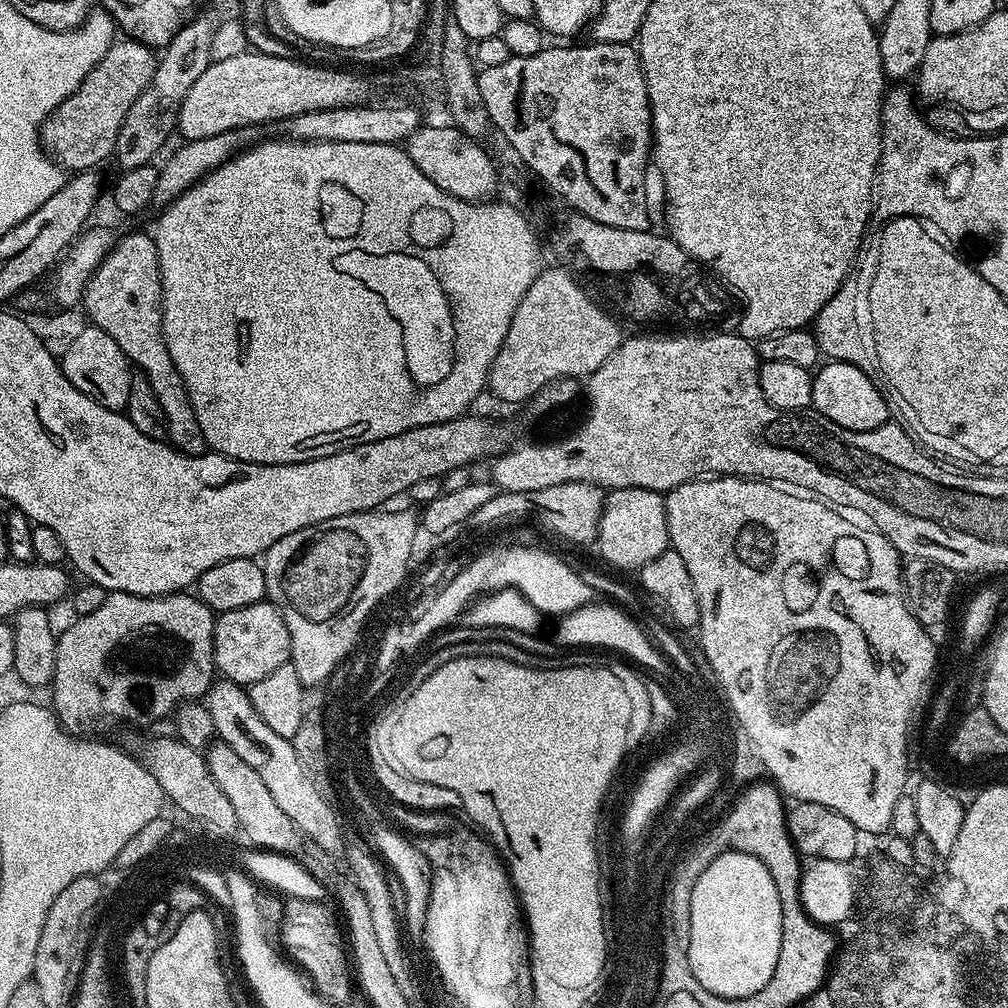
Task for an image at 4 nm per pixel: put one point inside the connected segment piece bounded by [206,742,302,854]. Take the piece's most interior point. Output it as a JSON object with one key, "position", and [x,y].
{"position":[265,825]}

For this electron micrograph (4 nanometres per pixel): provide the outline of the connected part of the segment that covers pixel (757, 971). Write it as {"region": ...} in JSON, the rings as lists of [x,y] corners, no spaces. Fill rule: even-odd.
{"region":[[[726,851],[698,878],[690,898],[689,970],[697,984],[727,1000],[758,994],[782,962],[784,918],[778,886],[758,858]]]}

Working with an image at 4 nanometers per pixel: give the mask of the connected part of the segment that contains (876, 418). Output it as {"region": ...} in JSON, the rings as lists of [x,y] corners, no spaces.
{"region":[[[824,362],[815,369],[812,378],[812,408],[818,414],[830,418],[838,426],[855,432],[874,430],[889,423],[888,404],[880,393],[881,385],[871,376],[867,376],[858,366],[846,362]]]}

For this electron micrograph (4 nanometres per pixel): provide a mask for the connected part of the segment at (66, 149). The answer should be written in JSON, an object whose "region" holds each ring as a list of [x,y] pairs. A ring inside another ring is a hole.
{"region":[[[131,38],[117,39],[108,52],[86,74],[86,78],[44,120],[40,128],[40,143],[44,151],[69,173],[87,172],[95,169],[104,159],[112,156],[118,142],[118,130],[122,130],[122,118],[126,110],[134,106],[134,98],[150,82],[156,69],[157,53],[146,44]]]}

